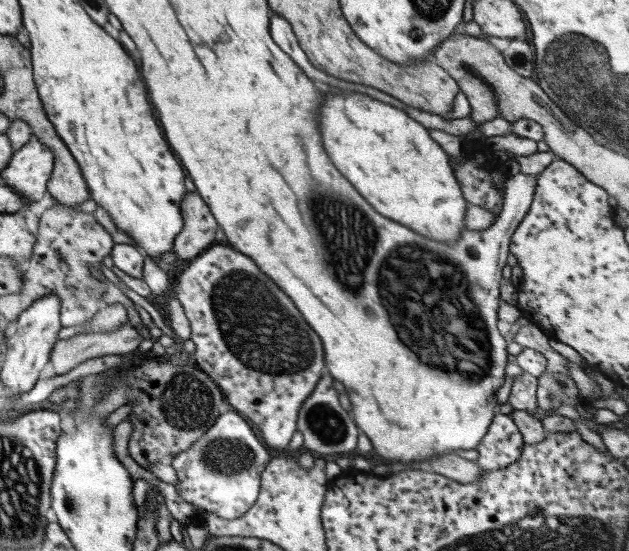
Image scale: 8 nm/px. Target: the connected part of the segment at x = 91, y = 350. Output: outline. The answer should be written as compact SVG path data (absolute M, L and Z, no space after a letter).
M121 315L119 326L114 331L81 332L67 339L57 339L48 360L55 376L59 376L89 358L132 352L142 342L144 339L135 326Z

